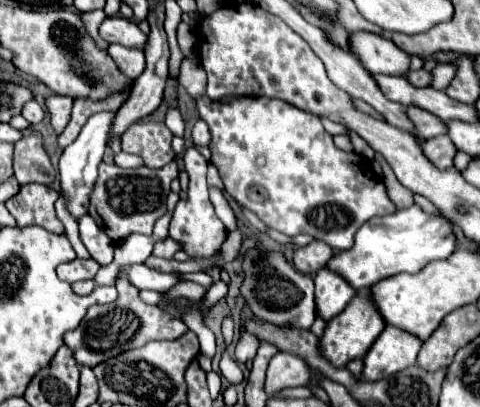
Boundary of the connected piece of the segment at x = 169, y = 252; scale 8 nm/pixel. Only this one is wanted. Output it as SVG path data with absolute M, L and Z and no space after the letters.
M166 237L166 239L154 243L152 255L154 257L162 257L162 259L174 259L176 251L182 251L182 243L176 241L176 239L172 239L172 237Z

